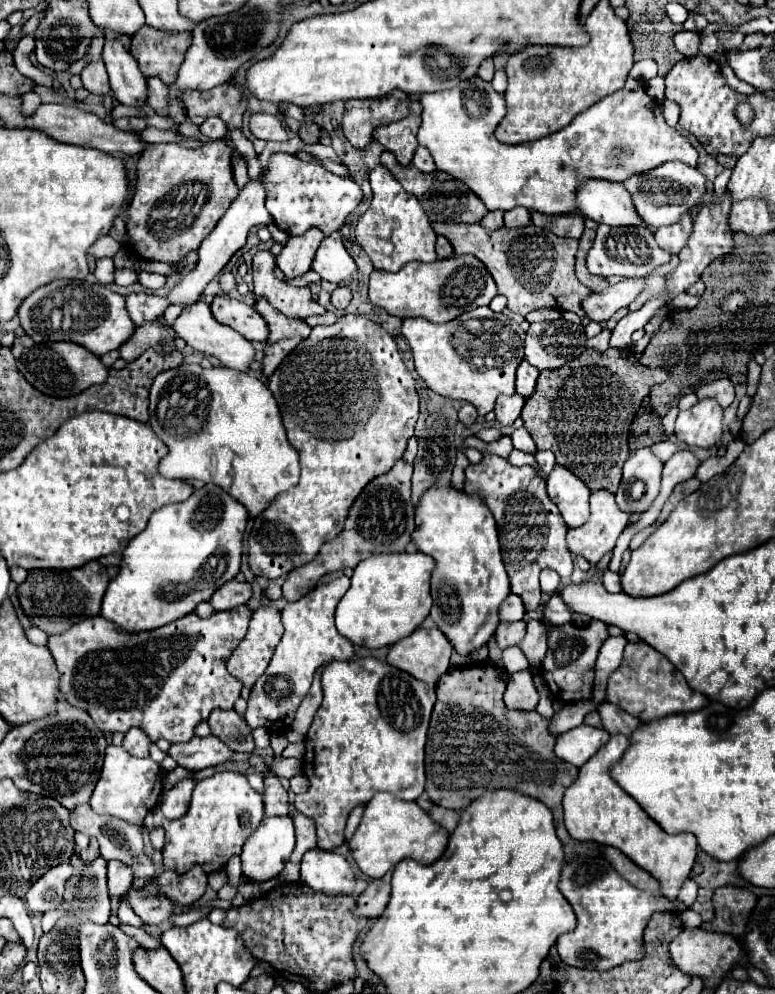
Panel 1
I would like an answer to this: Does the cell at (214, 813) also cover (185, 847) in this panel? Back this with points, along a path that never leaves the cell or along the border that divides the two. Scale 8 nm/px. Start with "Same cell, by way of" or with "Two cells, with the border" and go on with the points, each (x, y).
Same cell, by way of (208, 835)

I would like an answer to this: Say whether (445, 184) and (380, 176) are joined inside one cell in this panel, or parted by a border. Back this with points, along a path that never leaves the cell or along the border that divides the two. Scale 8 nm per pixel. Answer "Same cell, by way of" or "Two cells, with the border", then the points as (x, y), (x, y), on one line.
Two cells, with the border (381, 164), (391, 171), (393, 177), (399, 181), (407, 193), (417, 197), (427, 217), (432, 222)

